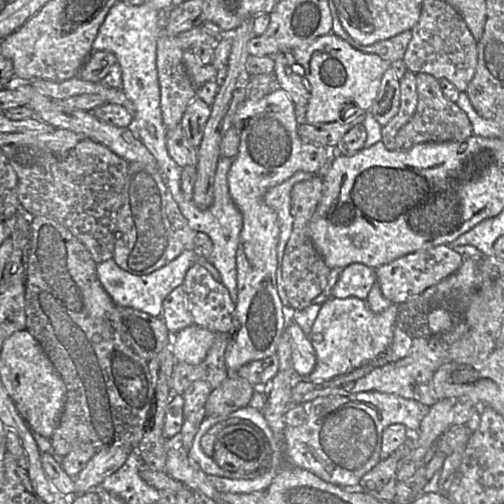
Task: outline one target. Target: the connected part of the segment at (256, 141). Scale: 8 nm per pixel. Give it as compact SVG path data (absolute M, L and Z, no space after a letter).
M275 89L258 100L245 99L237 108L233 117L233 127L240 135L237 155L233 158L228 172L229 193L243 216L243 226L239 236L236 253L237 301L233 313L231 330L225 350L225 362L229 375L237 375L244 364L268 357L276 353L278 341L285 330L288 320L284 316L284 306L277 292L277 246L280 225L276 212L264 200L266 192L288 180L298 171L317 174L328 161L328 150L322 145L305 142L298 134L295 116L295 104L283 89Z

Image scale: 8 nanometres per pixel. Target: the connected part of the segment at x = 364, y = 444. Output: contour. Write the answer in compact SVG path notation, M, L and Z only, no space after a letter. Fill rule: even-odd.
M378 391L320 396L311 402L302 404L308 411L305 421L299 426L286 426L284 431L285 458L290 464L311 471L326 483L336 484L340 487L358 487L361 478L378 464L381 460L382 434L387 426L400 423L411 431L418 431L425 411L429 408L416 400Z

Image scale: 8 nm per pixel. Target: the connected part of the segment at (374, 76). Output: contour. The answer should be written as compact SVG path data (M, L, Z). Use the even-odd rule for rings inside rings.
M332 32L318 37L313 43L311 43L310 45L308 45L306 47L294 49L291 53L294 56L294 58L296 59L296 62L298 63L298 65L301 66L299 68L301 68L302 73L304 73L304 76L306 77L303 79L303 83L310 93L309 100L306 105L306 110L307 110L306 111L306 122L309 124L328 123L328 122L335 122L335 121L338 121L340 123L347 123L347 122L352 121L352 120L348 120L348 117L345 116L347 108L345 108L344 106L346 106L347 104L355 104L361 110L369 111L372 106L373 101L377 97L382 76L383 76L386 68L390 65L390 63L384 61L381 57L379 57L376 54L364 53L364 52L354 49L348 42L346 42L342 38L336 36Z

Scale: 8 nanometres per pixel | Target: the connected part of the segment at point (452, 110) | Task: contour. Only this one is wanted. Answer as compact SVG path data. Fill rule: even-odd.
M416 74L418 103L416 111L397 133L396 150L408 150L411 147L426 142L464 141L473 135L472 125L467 114L454 102L445 97L439 85L439 80L430 74Z

